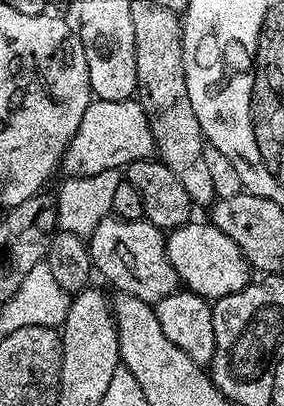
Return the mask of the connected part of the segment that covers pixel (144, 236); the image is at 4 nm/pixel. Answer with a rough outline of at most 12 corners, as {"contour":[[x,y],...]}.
{"contour":[[111,214],[88,243],[95,271],[154,306],[179,291],[165,233]]}

